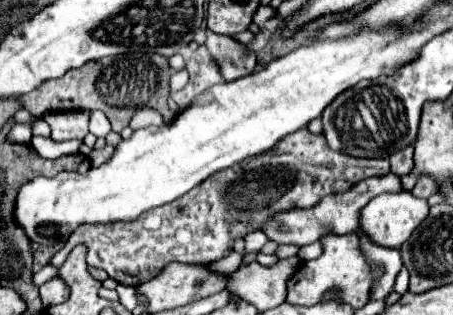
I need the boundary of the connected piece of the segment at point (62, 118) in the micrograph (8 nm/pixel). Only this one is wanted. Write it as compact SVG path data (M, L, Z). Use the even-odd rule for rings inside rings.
M49 112L43 116L43 120L51 126L51 138L55 142L63 140L73 140L79 138L83 140L87 134L87 124L89 124L89 112Z

